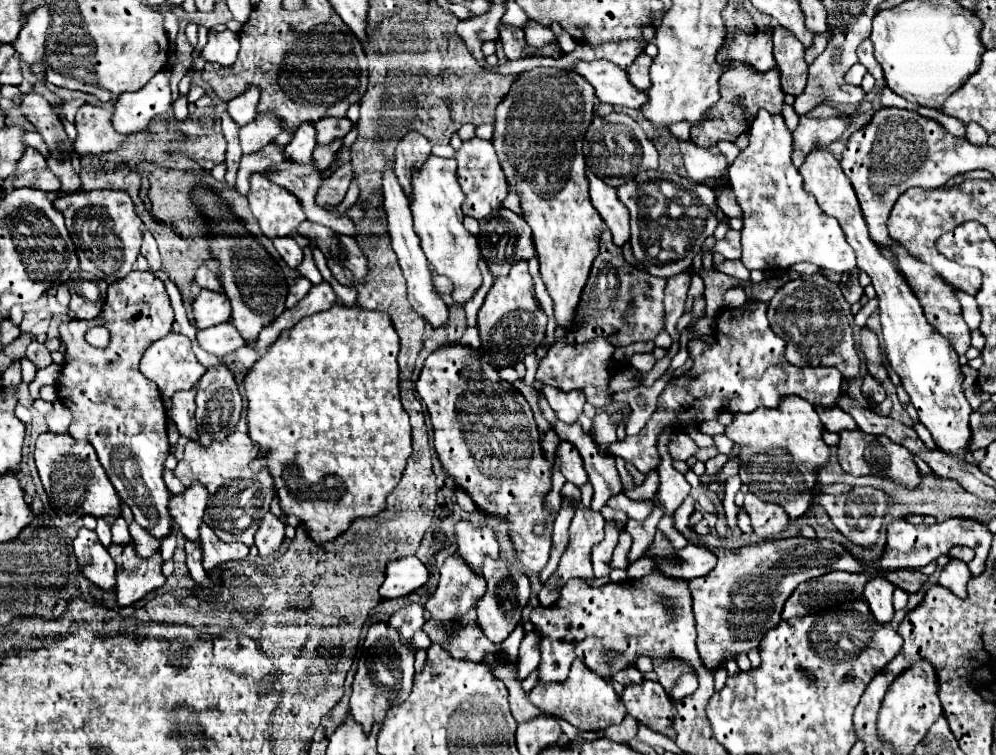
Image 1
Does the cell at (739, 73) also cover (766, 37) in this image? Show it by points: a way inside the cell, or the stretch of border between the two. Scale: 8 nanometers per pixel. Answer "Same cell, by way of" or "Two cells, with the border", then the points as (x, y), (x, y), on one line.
Two cells, with the border (723, 71), (729, 70), (732, 64), (737, 61), (751, 65), (757, 73), (768, 72), (768, 70), (777, 67)

